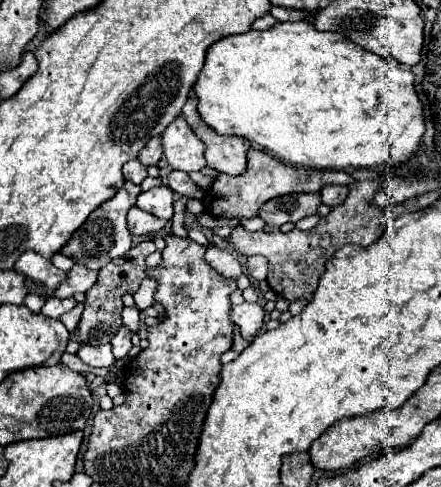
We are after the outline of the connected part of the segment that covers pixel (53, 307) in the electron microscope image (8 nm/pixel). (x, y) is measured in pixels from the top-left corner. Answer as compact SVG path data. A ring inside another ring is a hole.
M71 297L71 299L47 299L47 303L43 305L41 313L45 317L53 317L53 319L59 319L63 313L71 311L73 307L77 305L77 301Z

